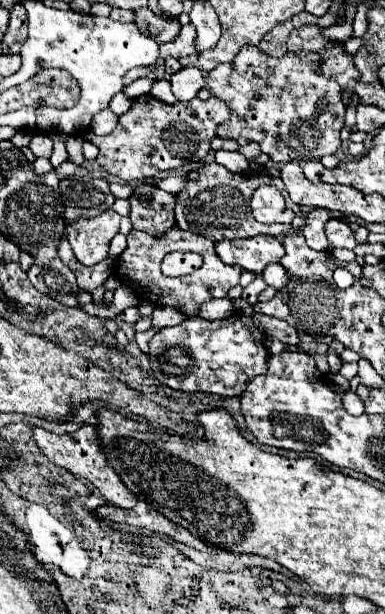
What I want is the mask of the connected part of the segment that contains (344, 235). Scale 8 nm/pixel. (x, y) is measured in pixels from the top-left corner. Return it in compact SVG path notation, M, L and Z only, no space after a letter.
M330 219L328 221L326 235L328 235L328 241L332 243L332 247L346 247L346 249L356 247L356 241L354 241L350 225L340 221L340 219Z

